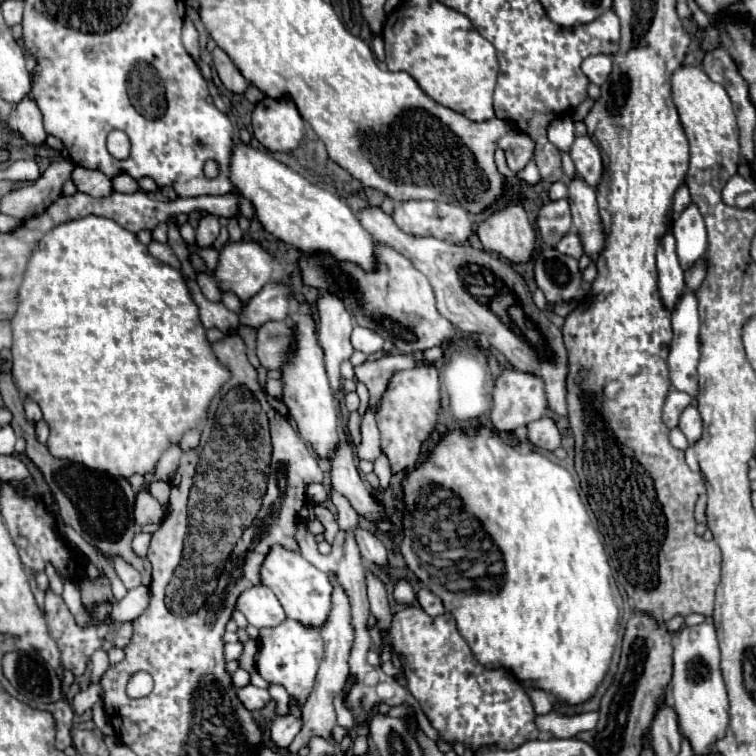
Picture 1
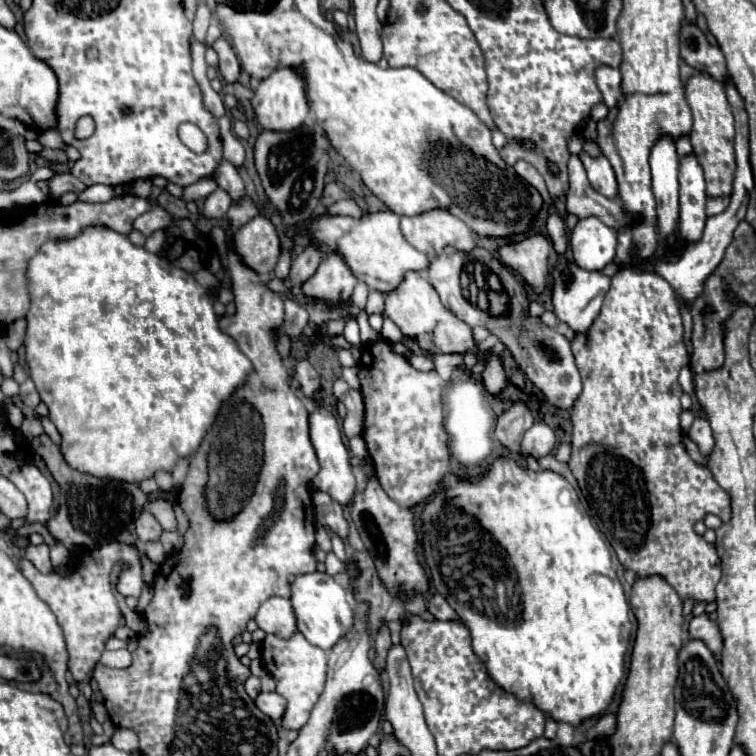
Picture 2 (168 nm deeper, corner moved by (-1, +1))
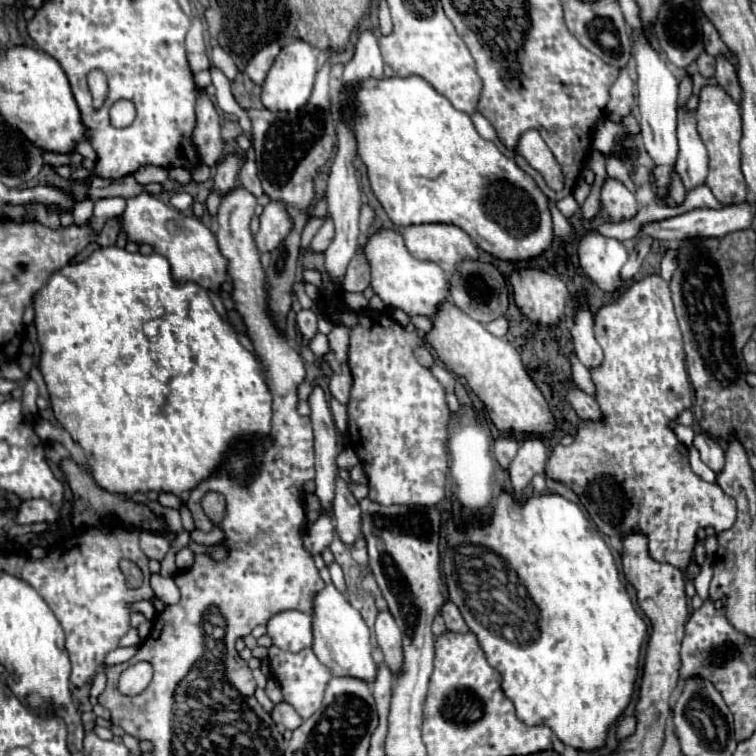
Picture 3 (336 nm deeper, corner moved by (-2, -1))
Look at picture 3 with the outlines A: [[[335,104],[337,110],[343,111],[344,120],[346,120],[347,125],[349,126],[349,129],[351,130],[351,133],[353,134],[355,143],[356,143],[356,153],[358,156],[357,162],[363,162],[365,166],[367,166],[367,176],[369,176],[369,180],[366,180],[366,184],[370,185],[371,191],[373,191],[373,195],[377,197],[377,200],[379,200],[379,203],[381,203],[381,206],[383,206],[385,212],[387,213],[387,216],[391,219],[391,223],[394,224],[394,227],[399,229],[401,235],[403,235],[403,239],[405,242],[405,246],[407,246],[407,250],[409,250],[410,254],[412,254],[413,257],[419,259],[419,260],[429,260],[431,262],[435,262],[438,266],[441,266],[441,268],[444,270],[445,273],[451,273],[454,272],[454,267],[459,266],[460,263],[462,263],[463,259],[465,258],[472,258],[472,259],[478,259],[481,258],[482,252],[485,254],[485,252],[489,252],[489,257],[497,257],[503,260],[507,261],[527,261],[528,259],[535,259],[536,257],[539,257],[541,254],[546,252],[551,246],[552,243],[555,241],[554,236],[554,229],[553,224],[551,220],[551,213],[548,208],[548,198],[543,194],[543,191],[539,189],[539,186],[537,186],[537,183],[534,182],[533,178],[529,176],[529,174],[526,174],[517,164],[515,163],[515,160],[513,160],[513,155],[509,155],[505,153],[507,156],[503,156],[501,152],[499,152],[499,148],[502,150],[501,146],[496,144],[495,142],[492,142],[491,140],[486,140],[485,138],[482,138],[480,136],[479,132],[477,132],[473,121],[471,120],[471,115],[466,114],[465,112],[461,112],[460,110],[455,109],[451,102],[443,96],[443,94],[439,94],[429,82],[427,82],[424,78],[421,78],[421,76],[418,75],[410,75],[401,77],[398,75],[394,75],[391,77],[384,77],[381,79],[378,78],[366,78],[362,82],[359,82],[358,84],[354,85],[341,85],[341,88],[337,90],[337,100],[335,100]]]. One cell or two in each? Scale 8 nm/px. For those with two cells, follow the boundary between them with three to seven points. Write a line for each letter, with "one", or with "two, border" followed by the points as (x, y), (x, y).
A: two, border (398, 228), (427, 222), (452, 223), (458, 225), (472, 239), (481, 252)

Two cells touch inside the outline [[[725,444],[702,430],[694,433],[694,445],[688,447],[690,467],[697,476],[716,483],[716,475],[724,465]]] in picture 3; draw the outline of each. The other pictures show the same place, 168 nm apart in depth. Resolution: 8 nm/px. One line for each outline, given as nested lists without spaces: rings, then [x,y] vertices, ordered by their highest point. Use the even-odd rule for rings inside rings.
[[[702,430],[694,433],[694,445],[700,454],[701,460],[717,475],[724,465],[725,444],[721,440],[713,438]]]
[[[695,445],[688,447],[688,456],[690,461],[690,467],[697,476],[707,482],[716,483],[716,475],[703,460],[701,460],[700,454],[695,448]]]

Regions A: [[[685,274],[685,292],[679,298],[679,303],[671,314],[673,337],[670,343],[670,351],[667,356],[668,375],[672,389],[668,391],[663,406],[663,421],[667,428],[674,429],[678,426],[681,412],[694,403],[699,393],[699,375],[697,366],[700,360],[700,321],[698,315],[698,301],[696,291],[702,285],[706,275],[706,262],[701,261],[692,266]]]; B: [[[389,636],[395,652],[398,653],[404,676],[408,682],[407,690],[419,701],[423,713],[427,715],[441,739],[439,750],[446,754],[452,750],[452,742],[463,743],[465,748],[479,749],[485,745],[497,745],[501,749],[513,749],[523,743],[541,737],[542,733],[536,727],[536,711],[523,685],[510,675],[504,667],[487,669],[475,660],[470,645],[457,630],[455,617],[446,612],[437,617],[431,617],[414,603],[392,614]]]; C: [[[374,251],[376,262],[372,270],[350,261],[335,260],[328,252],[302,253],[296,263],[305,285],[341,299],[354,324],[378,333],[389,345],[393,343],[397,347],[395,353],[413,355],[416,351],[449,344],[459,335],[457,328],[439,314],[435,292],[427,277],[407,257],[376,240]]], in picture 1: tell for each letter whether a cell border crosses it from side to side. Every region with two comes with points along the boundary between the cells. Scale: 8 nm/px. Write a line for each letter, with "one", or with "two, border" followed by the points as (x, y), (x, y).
A: two, border (672, 388), (674, 387), (686, 392), (693, 401)
B: one
C: one

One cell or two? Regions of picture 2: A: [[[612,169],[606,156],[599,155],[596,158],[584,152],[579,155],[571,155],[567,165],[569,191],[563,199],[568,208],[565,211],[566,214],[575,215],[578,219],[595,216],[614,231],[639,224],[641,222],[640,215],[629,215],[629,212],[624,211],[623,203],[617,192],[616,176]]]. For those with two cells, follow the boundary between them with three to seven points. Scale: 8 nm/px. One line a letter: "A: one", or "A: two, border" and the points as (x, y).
A: two, border (579, 155), (589, 183), (598, 192), (607, 197), (618, 197)

